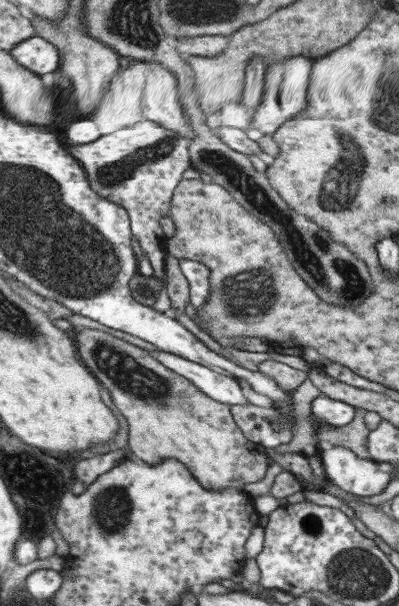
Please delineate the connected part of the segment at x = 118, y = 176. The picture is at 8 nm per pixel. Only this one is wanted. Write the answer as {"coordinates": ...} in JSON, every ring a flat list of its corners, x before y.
{"coordinates":[[136,121,134,126,130,128,122,128,116,130,112,134,100,135,98,140,88,144,69,145,68,148,75,155,75,158,80,158,83,163,84,170,87,171,88,181,91,182,91,188,100,194,100,197,118,203,124,207,125,211,131,218,131,231,135,236,140,251,146,255,146,259,150,263,149,267,152,268,153,277,155,279,164,279,164,234,158,226,158,218,166,214,168,209,171,208,172,193,178,188,180,180,183,180,182,173,191,166,190,151,186,148,188,146,188,137,186,135,178,135,172,129,163,126,156,126,152,121]]}

